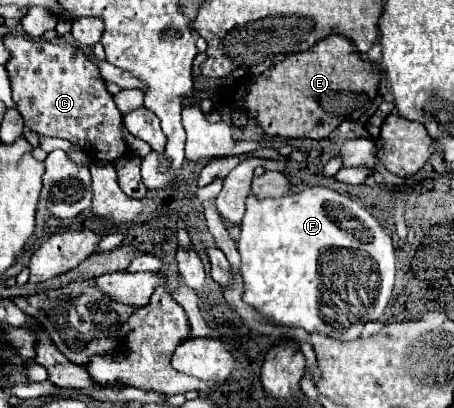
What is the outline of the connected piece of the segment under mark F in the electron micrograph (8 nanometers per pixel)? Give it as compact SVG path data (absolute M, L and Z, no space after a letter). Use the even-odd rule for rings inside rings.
M321 186L285 198L255 200L249 196L240 228L240 274L245 282L243 302L253 306L269 322L333 336L335 332L351 328L355 322L375 322L383 316L393 292L395 252L391 236L361 202ZM339 248L349 248L353 254L335 254L333 250Z

